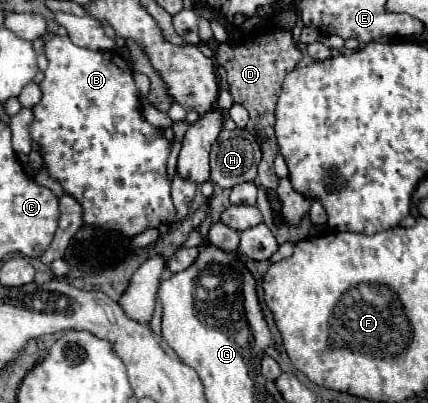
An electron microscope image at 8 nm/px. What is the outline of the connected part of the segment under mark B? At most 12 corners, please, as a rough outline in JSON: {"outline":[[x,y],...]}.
{"outline":[[45,43],[31,137],[83,223],[175,223],[171,143],[117,53]]}

